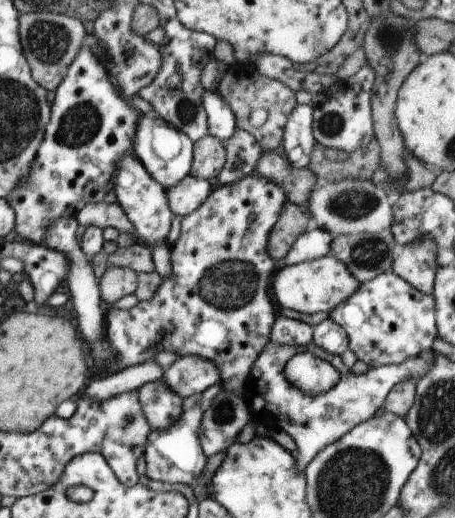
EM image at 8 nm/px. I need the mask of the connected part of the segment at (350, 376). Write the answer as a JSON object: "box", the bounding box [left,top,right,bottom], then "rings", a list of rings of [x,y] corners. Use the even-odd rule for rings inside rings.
{"box":[242,342,437,469],"rings":[[[311,342],[305,347],[270,343],[258,355],[249,371],[242,398],[246,399],[252,422],[264,425],[264,427],[270,426],[272,430],[283,431],[292,438],[296,444],[294,456],[298,461],[298,469],[305,469],[325,446],[337,442],[355,426],[373,418],[378,408],[385,404],[385,399],[394,386],[404,379],[412,379],[416,384],[429,374],[436,362],[437,354],[428,349],[415,357],[404,359],[402,363],[378,365],[378,367],[368,368],[364,375],[354,375],[350,368],[345,367],[338,355],[328,354]],[[304,350],[317,356],[318,359],[326,360],[340,373],[338,383],[330,387],[329,391],[310,395],[309,392],[298,391],[290,383],[285,367],[294,355]]]}

